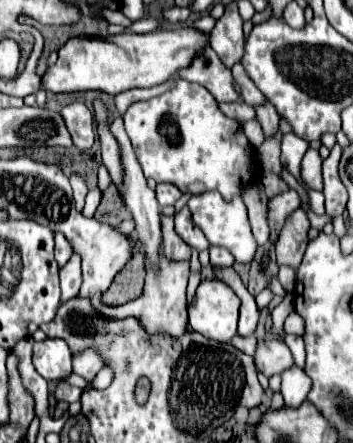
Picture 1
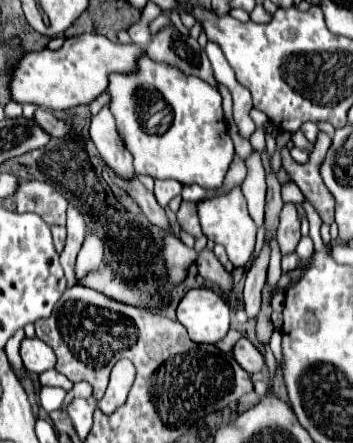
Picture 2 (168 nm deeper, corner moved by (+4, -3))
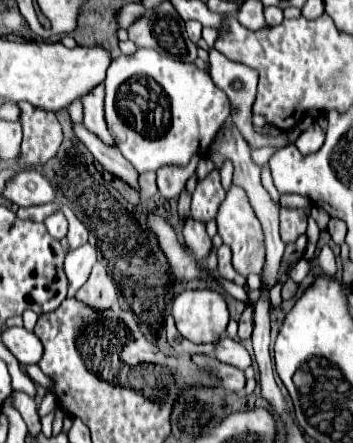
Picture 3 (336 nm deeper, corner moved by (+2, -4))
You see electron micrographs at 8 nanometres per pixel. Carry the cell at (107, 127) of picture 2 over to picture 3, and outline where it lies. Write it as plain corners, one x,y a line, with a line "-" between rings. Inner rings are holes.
104,85
94,87
88,95
82,97
84,103
84,127
92,131
100,141
104,141
108,147
114,147
114,137
110,135
106,127
106,119
102,115
102,99
104,99

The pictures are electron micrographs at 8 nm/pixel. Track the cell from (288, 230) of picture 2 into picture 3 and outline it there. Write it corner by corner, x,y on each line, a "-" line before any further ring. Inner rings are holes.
280,207
280,235
284,243
294,243
298,235
306,233
306,211

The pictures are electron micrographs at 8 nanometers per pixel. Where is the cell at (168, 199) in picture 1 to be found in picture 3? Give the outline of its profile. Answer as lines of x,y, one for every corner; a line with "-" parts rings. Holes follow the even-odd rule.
194,157
186,167
162,167
158,171
158,191
164,199
174,199
178,197
184,187
186,181
194,175
194,169
198,165
198,157

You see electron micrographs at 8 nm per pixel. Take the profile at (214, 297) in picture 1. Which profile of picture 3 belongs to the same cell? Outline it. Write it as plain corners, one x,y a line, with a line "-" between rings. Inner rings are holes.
188,289
174,299
172,307
178,331
192,343
216,343
228,325
228,307
222,293
214,289

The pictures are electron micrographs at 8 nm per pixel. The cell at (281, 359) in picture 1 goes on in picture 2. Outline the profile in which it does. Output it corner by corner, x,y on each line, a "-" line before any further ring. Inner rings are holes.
240,338
234,348
232,348
232,356
236,358
236,362
246,370
246,372
260,372
264,368
264,356
258,348
252,346
250,340

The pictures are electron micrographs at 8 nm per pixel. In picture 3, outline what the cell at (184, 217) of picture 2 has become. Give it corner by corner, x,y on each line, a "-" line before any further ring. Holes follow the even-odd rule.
214,169
204,181
200,181
196,185
196,191
192,193
192,217
194,217
194,221
202,221
202,223
212,221
216,217
218,205
222,203
224,197
226,197
226,191
220,185
218,171

